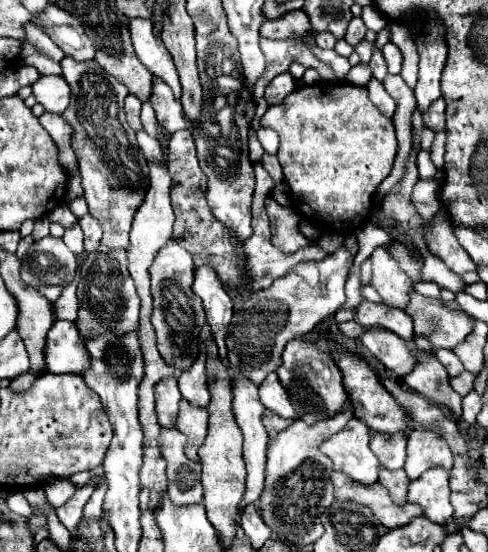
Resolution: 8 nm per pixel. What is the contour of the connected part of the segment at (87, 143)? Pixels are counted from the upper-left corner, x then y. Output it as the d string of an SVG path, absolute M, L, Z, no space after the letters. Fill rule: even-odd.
M73 58L61 60L63 78L71 86L71 104L61 114L73 128L73 150L77 154L79 172L83 178L83 190L89 204L89 212L101 220L103 242L109 248L129 248L129 228L133 212L145 198L145 188L149 188L149 166L137 146L135 130L125 120L123 100L129 90L107 72L97 66L95 60L77 62Z

